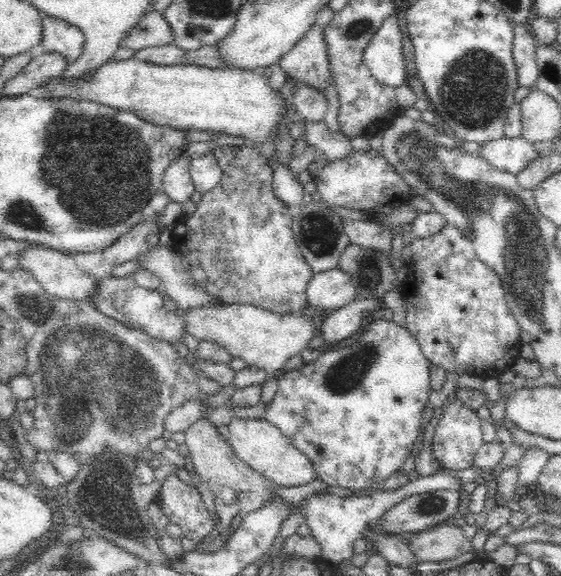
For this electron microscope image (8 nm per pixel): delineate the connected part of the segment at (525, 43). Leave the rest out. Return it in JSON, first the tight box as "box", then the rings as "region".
{"box":[512,24,539,88],"region":[[[514,24],[513,31],[512,57],[518,73],[518,86],[533,88],[539,75],[533,35],[529,26],[522,26],[522,24]]]}

